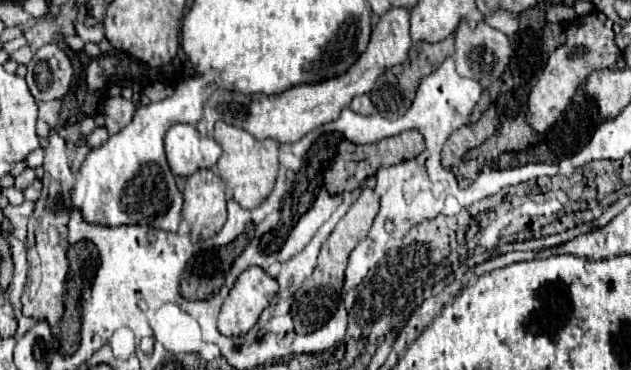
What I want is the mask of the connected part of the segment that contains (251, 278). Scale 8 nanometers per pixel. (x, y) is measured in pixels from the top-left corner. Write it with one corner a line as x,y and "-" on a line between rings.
252,266
244,270
222,304
222,312
218,316
220,334
230,338
246,334
256,324
262,310
270,304
268,296
276,296
276,290
276,280
262,268

